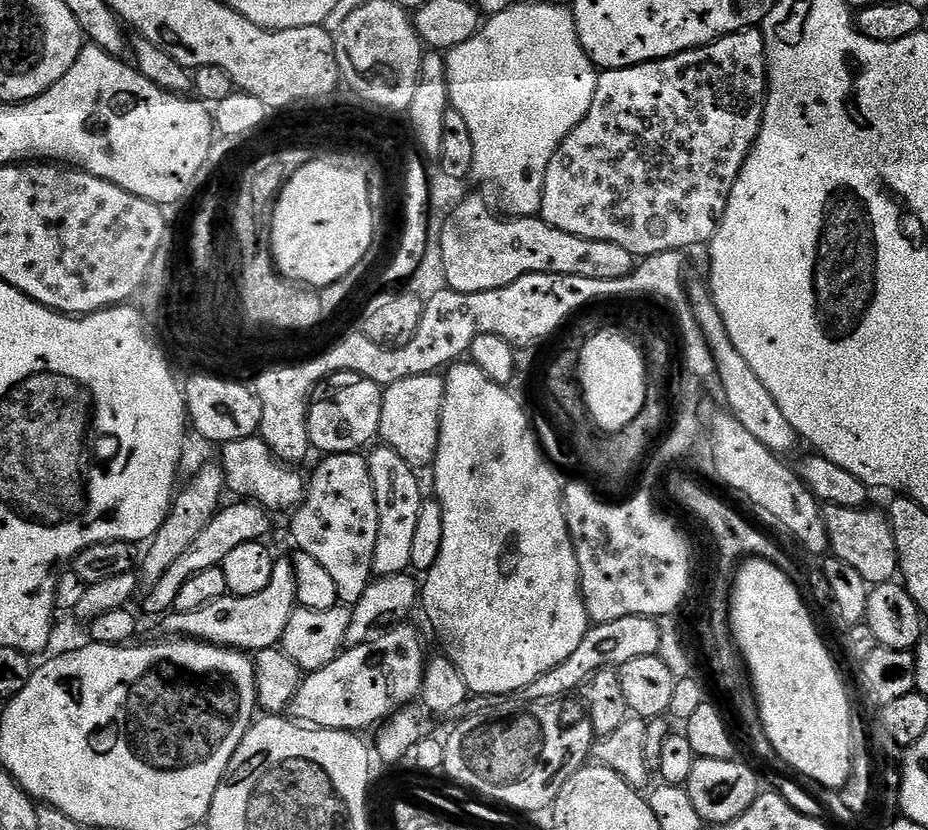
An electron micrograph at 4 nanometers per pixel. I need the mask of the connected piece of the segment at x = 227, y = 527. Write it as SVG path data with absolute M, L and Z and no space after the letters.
M251 502L232 503L236 504L225 503L221 507L216 517L210 522L210 526L206 526L206 530L202 530L202 534L198 534L194 546L190 546L190 550L186 550L186 554L182 554L182 558L174 561L170 570L166 570L166 574L162 574L162 578L158 578L158 582L154 582L147 589L148 593L144 596L146 615L160 618L171 613L178 602L178 594L181 593L182 586L186 586L186 582L190 582L190 578L194 578L196 574L202 574L202 570L221 567L224 559L238 546L242 546L246 542L265 539L264 535L271 530L273 520L268 509Z

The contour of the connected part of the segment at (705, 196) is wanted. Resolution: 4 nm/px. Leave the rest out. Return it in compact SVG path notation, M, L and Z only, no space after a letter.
M760 30L731 32L712 44L665 60L601 71L586 118L566 134L546 166L539 219L578 238L614 242L633 258L707 245L718 230L730 190L756 145L767 98L768 55Z

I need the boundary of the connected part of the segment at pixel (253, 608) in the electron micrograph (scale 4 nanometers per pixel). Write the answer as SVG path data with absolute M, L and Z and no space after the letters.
M282 558L276 560L274 574L270 578L270 586L253 596L226 595L218 598L218 602L210 602L210 606L202 606L202 610L190 610L189 612L173 611L163 617L162 623L169 637L201 640L204 644L216 644L220 648L237 648L240 652L259 654L267 648L277 647L286 630L286 622L290 622L290 614L297 607L296 579L294 578L294 566L291 559Z

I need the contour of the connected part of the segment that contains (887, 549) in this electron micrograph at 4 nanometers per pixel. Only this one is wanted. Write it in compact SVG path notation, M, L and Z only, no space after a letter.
M823 505L824 525L828 535L828 547L835 559L846 562L858 570L869 586L887 584L897 575L898 561L892 527L883 511L871 512L871 507L847 508L846 506Z

